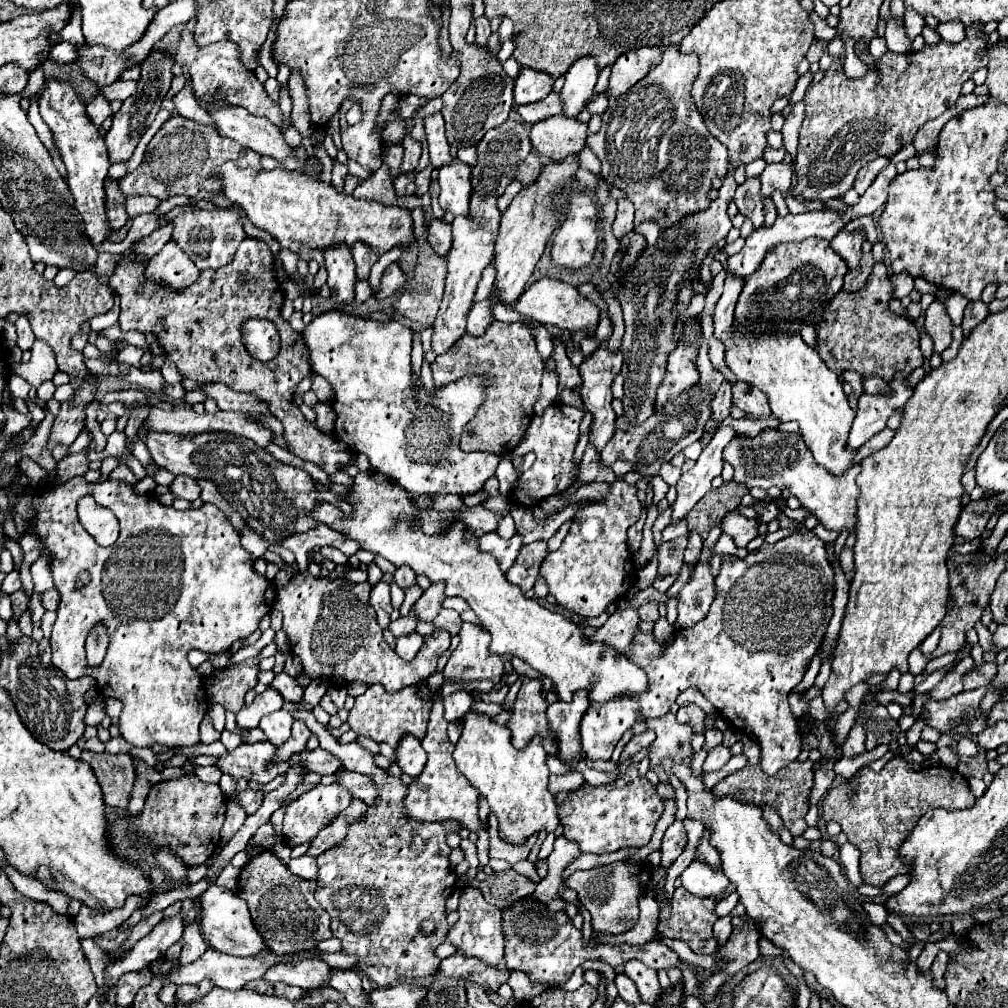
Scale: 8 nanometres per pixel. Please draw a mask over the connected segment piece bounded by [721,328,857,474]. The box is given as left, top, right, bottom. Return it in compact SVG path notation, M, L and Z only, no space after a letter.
M731 328L723 332L721 342L725 344L727 366L737 380L745 378L761 388L769 398L771 412L781 422L799 422L801 436L807 440L817 464L833 474L843 474L849 466L853 466L857 450L849 450L845 442L855 412L847 402L839 376L827 368L815 348L807 346L799 334L755 336L755 332L747 332L747 336L731 336Z

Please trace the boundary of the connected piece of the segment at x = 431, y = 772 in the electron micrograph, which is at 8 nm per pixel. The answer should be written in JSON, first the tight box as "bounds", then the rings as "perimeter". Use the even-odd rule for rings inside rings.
{"bounds":[405,696,489,867],"perimeter":[[[439,696],[433,702],[431,710],[431,720],[429,720],[429,730],[427,736],[421,740],[429,760],[425,770],[409,784],[409,794],[405,798],[405,814],[411,820],[421,820],[421,822],[439,822],[439,820],[459,820],[463,826],[477,833],[476,842],[477,855],[480,865],[485,867],[489,863],[489,834],[484,829],[477,816],[477,800],[479,792],[471,786],[471,782],[455,768],[453,760],[453,750],[455,746],[447,738],[447,720],[443,716],[443,696]],[[449,812],[449,814],[447,814]]]}

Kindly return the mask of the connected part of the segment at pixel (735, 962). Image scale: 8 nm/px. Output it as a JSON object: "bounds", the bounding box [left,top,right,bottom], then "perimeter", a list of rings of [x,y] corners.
{"bounds":[681,914,761,1000],"perimeter":[[[747,914],[743,918],[745,918],[745,924],[735,926],[731,938],[725,944],[721,944],[721,956],[727,962],[723,966],[717,966],[719,974],[715,974],[711,980],[707,980],[703,988],[697,988],[697,978],[691,972],[691,968],[685,962],[681,964],[687,994],[693,994],[697,998],[701,996],[701,1000],[705,1000],[705,996],[711,998],[717,992],[719,984],[723,984],[729,976],[737,974],[743,966],[747,966],[759,958],[759,954],[761,954],[759,952],[759,938],[761,938],[759,924],[755,924],[755,920],[751,920]]]}

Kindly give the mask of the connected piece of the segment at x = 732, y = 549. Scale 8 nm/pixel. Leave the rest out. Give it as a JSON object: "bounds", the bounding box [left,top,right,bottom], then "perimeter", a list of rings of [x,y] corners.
{"bounds":[714,536,749,558],"perimeter":[[[720,536],[715,546],[714,554],[732,555],[739,556],[739,558],[745,558],[749,552],[747,552],[745,548],[736,547],[730,536]]]}

